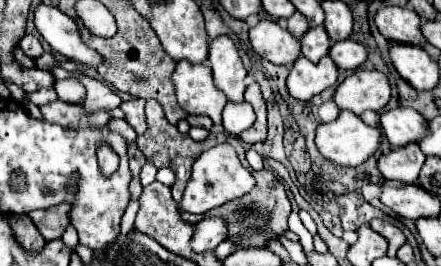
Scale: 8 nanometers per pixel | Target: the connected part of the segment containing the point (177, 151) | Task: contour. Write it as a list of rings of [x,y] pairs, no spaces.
[[[148,100],[148,102],[146,102],[146,124],[148,124],[148,128],[146,128],[146,132],[144,132],[142,136],[138,136],[136,144],[138,144],[138,148],[142,150],[142,154],[152,160],[152,164],[154,164],[156,168],[168,166],[168,168],[174,170],[174,174],[176,174],[176,184],[172,186],[172,196],[174,196],[176,202],[180,202],[186,188],[186,182],[190,180],[192,164],[194,164],[196,158],[198,158],[202,152],[206,152],[208,148],[212,148],[212,146],[216,146],[216,144],[222,144],[222,142],[228,142],[228,144],[232,144],[232,146],[236,148],[238,158],[240,158],[242,162],[246,160],[246,158],[244,158],[242,142],[240,142],[236,136],[230,136],[230,134],[226,134],[226,132],[210,132],[208,138],[202,140],[202,142],[192,140],[188,134],[180,134],[178,128],[166,120],[166,116],[164,116],[164,112],[162,112],[162,106],[160,106],[156,100]]]

